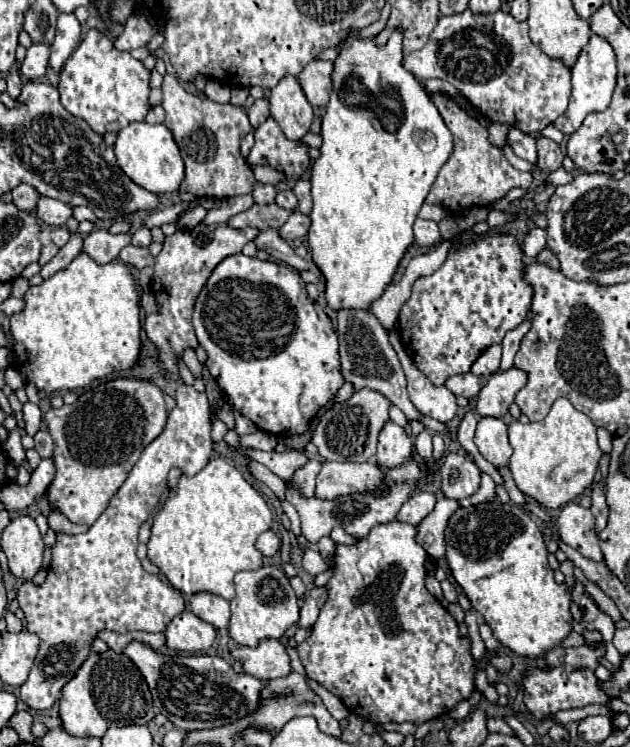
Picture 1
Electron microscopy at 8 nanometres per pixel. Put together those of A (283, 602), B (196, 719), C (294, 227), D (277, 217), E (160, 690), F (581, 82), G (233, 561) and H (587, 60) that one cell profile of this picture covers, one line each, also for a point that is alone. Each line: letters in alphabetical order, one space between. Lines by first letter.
A
B E
C
D
F H
G

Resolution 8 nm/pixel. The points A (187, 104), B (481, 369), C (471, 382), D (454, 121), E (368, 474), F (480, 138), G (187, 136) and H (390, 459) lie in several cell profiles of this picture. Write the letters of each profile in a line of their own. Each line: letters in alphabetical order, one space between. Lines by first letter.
A G
B
C
D F
E
H

